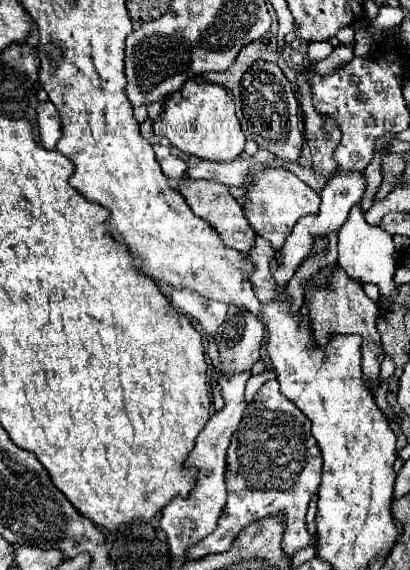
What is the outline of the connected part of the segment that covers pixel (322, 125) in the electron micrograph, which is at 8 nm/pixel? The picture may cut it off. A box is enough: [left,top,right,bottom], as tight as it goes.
[298,73,340,177]

